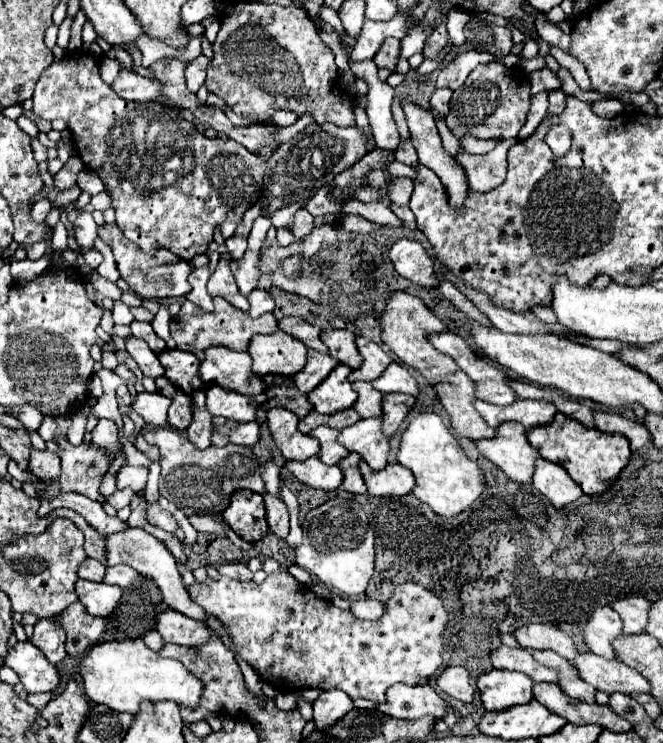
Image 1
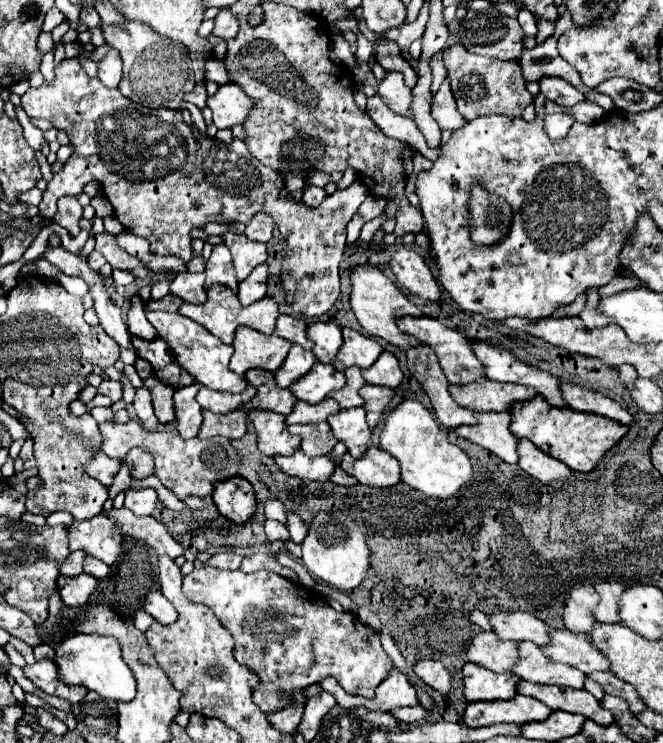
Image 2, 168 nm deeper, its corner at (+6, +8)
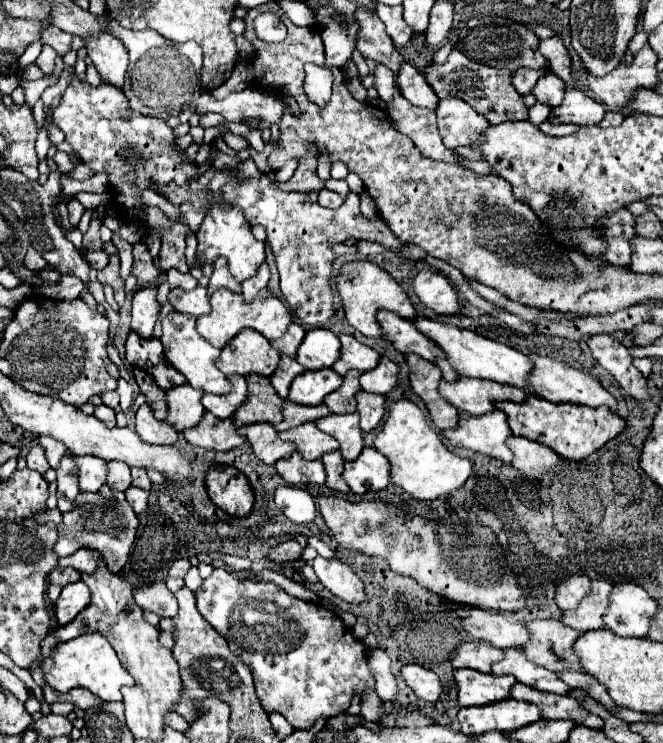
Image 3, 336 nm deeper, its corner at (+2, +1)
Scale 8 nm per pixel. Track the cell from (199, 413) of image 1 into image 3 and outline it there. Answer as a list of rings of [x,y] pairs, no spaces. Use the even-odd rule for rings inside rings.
[[[186,385],[172,387],[166,391],[166,401],[168,401],[168,417],[166,421],[182,433],[184,429],[196,427],[204,415],[204,407],[200,403],[200,397],[204,391]]]

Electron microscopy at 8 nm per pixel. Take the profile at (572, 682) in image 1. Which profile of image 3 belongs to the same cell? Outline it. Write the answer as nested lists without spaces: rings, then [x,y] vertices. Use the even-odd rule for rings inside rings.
[[[504,649],[506,657],[500,663],[492,665],[494,675],[514,675],[520,683],[528,687],[536,687],[538,691],[546,693],[568,693],[572,691],[570,685],[566,685],[554,671],[548,671],[542,665],[532,663],[524,651],[520,649]],[[560,687],[560,689],[558,689]]]

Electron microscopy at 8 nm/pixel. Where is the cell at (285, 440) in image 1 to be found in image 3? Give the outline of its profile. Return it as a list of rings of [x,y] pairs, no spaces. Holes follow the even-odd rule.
[[[270,423],[244,425],[238,429],[238,433],[246,435],[246,439],[252,443],[254,455],[266,465],[274,465],[280,459],[288,459],[288,455],[296,451],[296,443],[282,441],[278,437],[278,431]]]

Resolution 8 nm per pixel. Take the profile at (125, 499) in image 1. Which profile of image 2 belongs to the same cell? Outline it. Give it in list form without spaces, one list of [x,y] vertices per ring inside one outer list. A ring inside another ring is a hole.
[[[122,464],[122,466],[120,466],[120,472],[116,474],[116,480],[114,480],[112,486],[108,488],[108,490],[110,490],[110,498],[114,498],[114,496],[120,494],[120,492],[126,492],[126,490],[130,488],[130,482],[132,482],[132,478],[130,478],[128,466]]]

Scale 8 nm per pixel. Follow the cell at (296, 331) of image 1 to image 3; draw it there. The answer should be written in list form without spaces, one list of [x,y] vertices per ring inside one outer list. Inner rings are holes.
[[[292,323],[288,327],[288,331],[284,333],[284,337],[272,341],[272,347],[276,347],[280,353],[284,353],[288,357],[296,357],[296,351],[298,351],[304,335],[306,335],[306,329],[298,323]]]

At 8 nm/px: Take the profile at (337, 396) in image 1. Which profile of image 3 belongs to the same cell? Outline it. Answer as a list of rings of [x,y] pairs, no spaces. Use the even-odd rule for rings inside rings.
[[[318,369],[318,371],[304,371],[292,381],[288,401],[298,405],[318,405],[324,397],[336,387],[342,385],[342,377],[336,375],[334,369]]]

